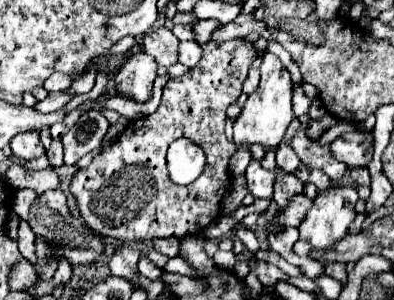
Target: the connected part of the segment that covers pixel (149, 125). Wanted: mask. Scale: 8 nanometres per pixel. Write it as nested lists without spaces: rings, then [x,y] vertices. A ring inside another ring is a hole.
[[[214,19],[198,21],[192,27],[194,41],[202,47],[200,63],[182,77],[170,79],[164,85],[160,107],[148,117],[130,121],[120,137],[72,179],[70,191],[92,231],[122,243],[158,237],[184,239],[202,231],[218,217],[222,197],[230,187],[228,161],[236,153],[234,141],[228,141],[224,135],[226,109],[240,97],[248,67],[256,59],[256,49],[248,39],[214,41],[212,33],[216,29],[220,29],[220,23]],[[180,137],[200,145],[208,159],[202,175],[186,187],[172,183],[166,169],[166,149]]]

